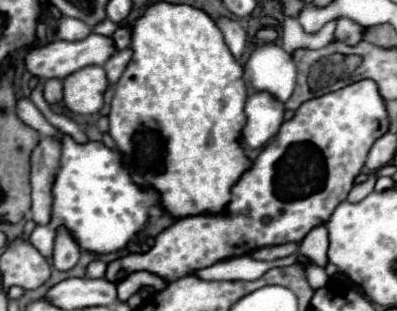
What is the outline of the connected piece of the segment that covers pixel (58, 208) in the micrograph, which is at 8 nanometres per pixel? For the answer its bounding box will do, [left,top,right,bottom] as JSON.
[30,135,158,257]

